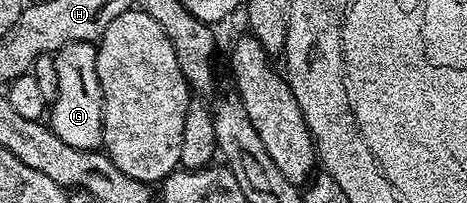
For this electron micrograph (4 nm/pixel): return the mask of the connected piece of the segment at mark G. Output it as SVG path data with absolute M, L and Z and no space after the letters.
M96 43L65 44L53 57L57 68L57 96L49 106L51 131L72 148L99 150L103 145L103 93L101 80L97 80Z

